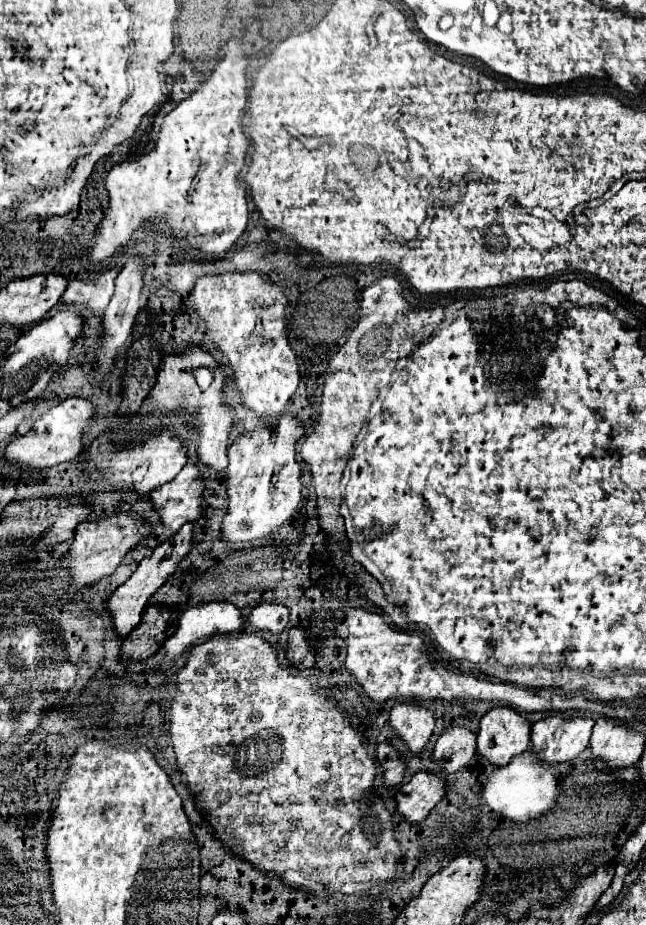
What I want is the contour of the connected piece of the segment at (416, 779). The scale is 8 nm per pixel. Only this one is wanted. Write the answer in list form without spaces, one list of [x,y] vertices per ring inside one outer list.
[[[419,771],[397,793],[397,809],[409,823],[419,823],[443,799],[445,791],[447,781],[439,773]]]

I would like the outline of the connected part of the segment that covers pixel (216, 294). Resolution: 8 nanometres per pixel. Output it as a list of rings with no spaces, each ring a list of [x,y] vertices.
[[[227,271],[199,277],[193,299],[195,313],[205,321],[217,349],[229,359],[245,407],[259,415],[279,415],[299,383],[297,353],[287,337],[287,295],[283,289],[259,271]]]

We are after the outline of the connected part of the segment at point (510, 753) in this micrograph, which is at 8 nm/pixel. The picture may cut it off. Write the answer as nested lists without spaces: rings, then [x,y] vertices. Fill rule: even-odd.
[[[513,707],[491,709],[481,719],[481,731],[477,733],[477,755],[503,767],[529,747],[529,739],[531,723]]]

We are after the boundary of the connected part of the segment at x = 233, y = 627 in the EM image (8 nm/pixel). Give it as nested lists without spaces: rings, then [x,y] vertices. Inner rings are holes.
[[[211,601],[191,607],[181,615],[175,635],[169,637],[163,645],[165,661],[177,659],[197,639],[211,639],[215,635],[235,633],[243,627],[243,623],[245,615],[233,603]]]

